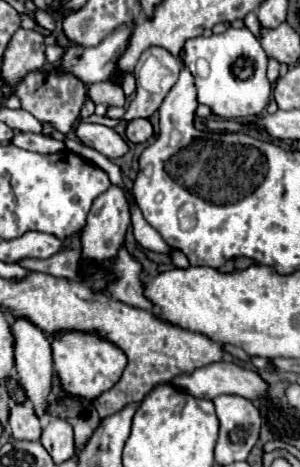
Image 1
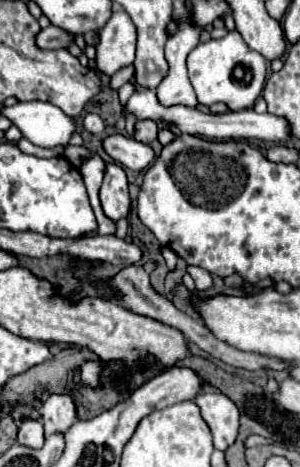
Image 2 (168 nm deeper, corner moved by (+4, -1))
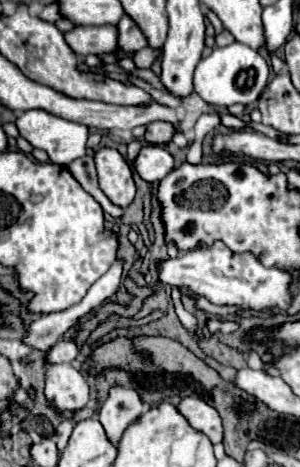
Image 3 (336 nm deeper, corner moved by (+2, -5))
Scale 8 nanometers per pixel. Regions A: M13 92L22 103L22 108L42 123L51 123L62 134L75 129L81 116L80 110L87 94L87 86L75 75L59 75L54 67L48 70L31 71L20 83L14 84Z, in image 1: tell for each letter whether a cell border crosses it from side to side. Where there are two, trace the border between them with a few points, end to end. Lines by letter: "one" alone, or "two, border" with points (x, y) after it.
A: one

